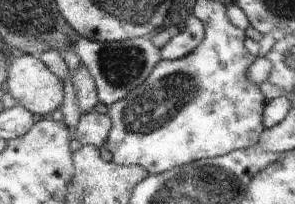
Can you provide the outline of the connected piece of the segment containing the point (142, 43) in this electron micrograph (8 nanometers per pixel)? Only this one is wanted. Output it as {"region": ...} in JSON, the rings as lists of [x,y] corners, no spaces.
{"region":[[[79,37],[70,49],[73,49],[82,65],[89,67],[87,71],[91,71],[97,85],[98,101],[109,107],[139,87],[161,61],[160,49],[147,37],[116,42],[91,41]]]}

